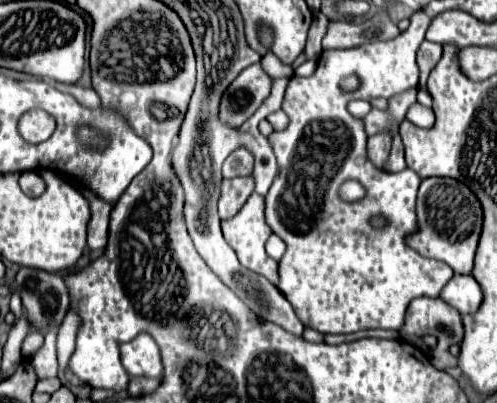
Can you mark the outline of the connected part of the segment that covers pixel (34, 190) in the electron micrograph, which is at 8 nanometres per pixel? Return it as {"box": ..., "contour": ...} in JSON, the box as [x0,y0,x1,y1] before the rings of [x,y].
{"box":[19,172,44,196],"contour":[[[24,172],[20,174],[19,185],[26,196],[40,196],[40,192],[44,192],[44,180],[36,174],[36,172]]]}

